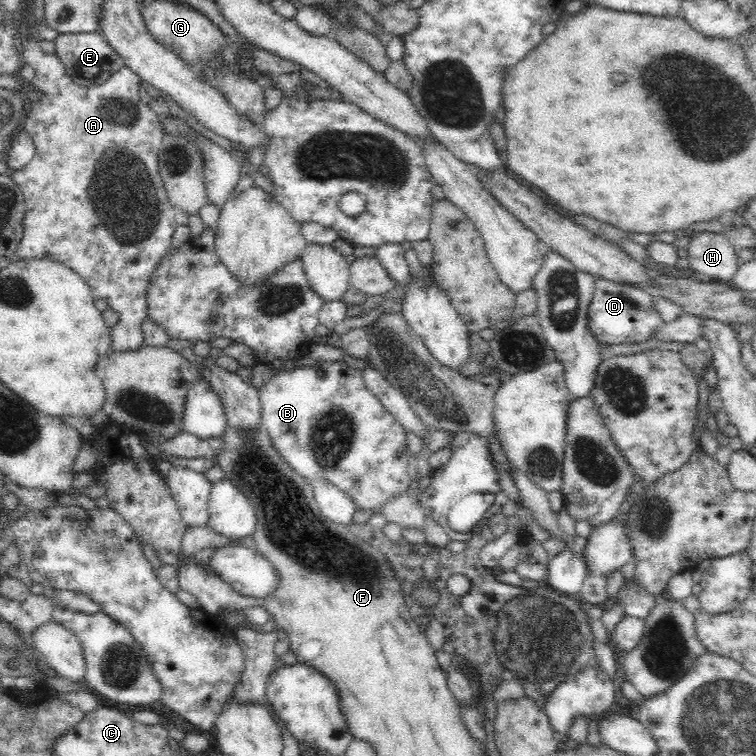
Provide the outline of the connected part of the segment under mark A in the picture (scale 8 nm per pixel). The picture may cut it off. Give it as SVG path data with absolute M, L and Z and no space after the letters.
M27 35L21 37L22 58L25 64L29 64L36 70L36 76L30 82L23 82L24 87L30 86L40 90L44 96L40 102L32 103L30 110L22 122L22 130L28 133L32 144L36 146L36 156L21 169L15 169L11 175L13 182L21 188L25 205L25 216L22 218L24 228L23 238L20 239L16 252L16 257L20 262L32 262L32 260L52 260L68 266L80 278L83 278L89 285L95 298L104 298L108 306L119 315L119 320L110 327L112 342L110 351L137 351L142 345L146 344L143 332L143 324L148 319L147 290L151 283L151 276L158 268L160 262L166 258L171 249L171 240L177 229L175 220L175 208L169 202L164 182L159 173L158 152L161 147L165 130L161 119L147 104L140 101L140 82L141 78L124 65L117 70L106 82L99 85L76 84L73 78L67 74L66 66L58 58L56 53L46 54L42 50L41 44L35 38L29 39Z

